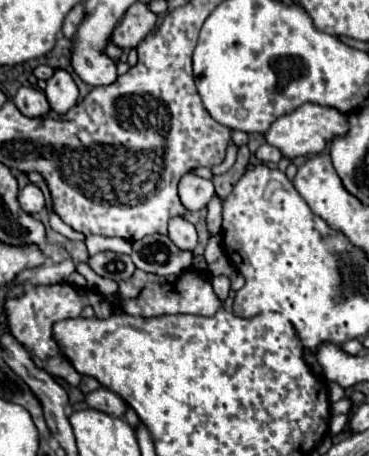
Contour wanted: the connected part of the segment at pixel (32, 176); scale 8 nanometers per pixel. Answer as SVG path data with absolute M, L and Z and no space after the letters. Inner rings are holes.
M31 172L28 175L28 179L30 180L30 182L36 184L43 192L44 196L45 196L45 200L46 200L46 208L48 210L48 212L51 211L51 196L50 196L50 192L46 186L46 183L44 181L44 178L42 177L41 174L37 173L37 172Z

